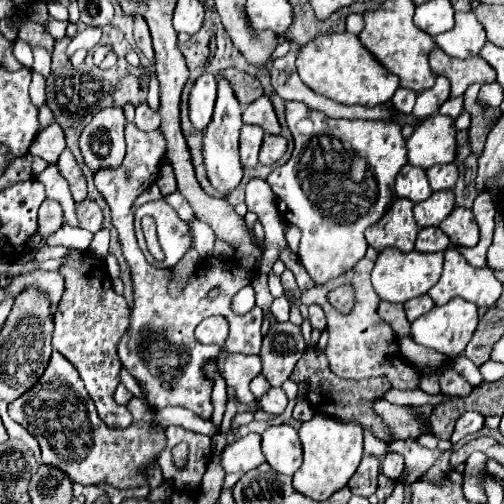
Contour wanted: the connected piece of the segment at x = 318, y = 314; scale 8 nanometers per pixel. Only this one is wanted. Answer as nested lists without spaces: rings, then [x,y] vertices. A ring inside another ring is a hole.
[[[316,304],[309,306],[309,320],[312,328],[323,330],[326,328],[326,317],[322,308]]]

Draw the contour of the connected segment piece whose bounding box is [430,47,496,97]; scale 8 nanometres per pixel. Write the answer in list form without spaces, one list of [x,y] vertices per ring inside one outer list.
[[[440,47],[430,51],[430,69],[434,75],[444,75],[452,83],[450,97],[460,97],[472,83],[496,81],[496,71],[480,57],[452,59]]]

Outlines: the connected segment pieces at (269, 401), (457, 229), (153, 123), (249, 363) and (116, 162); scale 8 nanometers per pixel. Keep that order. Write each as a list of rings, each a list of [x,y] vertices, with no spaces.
[[[272,387],[264,397],[258,399],[260,409],[270,413],[270,415],[280,415],[286,409],[288,398],[282,388]]]
[[[456,207],[456,211],[452,211],[452,215],[448,215],[448,219],[444,219],[440,229],[450,237],[450,241],[454,245],[460,245],[460,247],[474,247],[480,239],[478,223],[474,219],[472,209]]]
[[[147,103],[135,108],[134,123],[142,131],[152,131],[160,126],[161,117],[158,111],[150,109]]]
[[[224,355],[218,367],[222,369],[226,383],[234,385],[238,401],[244,405],[252,405],[256,399],[250,393],[248,385],[250,385],[250,379],[256,377],[262,369],[260,357],[258,355]]]
[[[120,107],[102,109],[82,131],[80,151],[92,173],[98,167],[120,167],[126,155],[124,143],[126,117]]]

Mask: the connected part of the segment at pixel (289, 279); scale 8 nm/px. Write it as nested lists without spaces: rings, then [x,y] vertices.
[[[285,269],[282,273],[282,285],[284,285],[284,297],[290,301],[290,303],[298,303],[300,301],[300,289],[296,285],[296,279],[292,275],[292,271]]]

